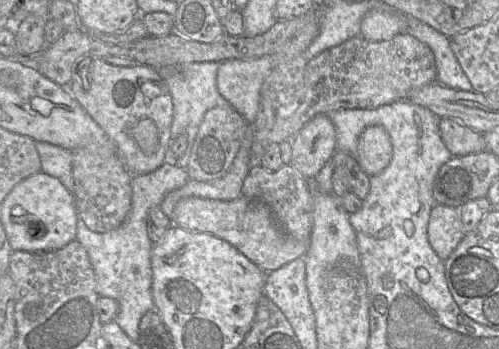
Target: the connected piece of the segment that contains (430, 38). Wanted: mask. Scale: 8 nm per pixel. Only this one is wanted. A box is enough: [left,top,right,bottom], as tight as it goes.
[407,18,473,90]

